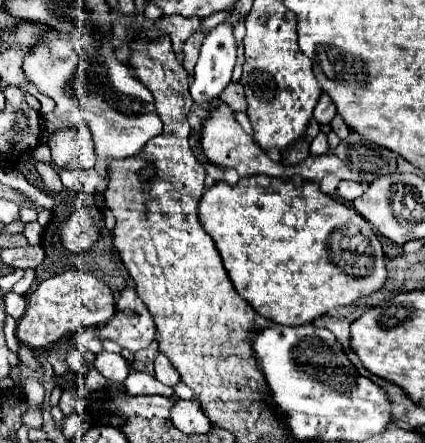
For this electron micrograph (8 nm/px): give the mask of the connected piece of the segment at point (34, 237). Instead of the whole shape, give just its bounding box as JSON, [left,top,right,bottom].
[23,222,44,246]

